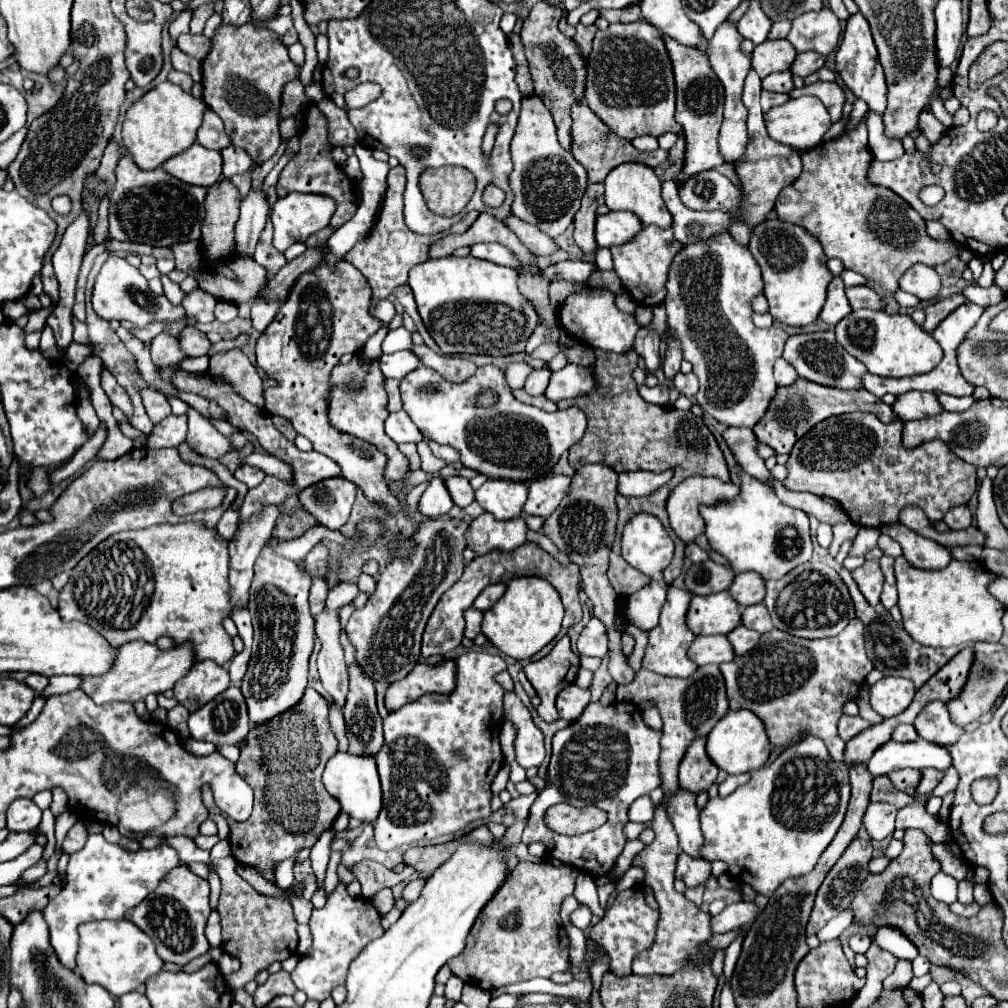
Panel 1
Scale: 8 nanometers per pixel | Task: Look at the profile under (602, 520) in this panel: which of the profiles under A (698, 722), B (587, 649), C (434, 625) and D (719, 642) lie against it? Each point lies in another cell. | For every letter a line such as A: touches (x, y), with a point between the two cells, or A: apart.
A: touches (632, 679)
B: touches (607, 630)
C: touches (578, 569)
D: apart

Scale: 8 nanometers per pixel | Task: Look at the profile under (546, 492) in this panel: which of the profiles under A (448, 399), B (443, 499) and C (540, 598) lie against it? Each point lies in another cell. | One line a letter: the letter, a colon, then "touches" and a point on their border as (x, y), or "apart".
A: touches (540, 478)
B: apart
C: apart

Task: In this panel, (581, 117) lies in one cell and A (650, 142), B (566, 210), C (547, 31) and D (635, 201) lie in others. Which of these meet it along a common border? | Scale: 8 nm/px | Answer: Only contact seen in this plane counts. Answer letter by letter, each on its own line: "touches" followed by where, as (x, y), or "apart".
A: touches (641, 151)
B: touches (582, 166)
C: touches (572, 124)
D: touches (625, 163)

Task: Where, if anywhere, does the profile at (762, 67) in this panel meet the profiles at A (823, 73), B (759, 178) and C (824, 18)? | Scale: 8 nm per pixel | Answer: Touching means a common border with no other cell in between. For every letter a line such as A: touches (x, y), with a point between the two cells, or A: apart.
A: apart
B: touches (756, 73)
C: touches (792, 45)

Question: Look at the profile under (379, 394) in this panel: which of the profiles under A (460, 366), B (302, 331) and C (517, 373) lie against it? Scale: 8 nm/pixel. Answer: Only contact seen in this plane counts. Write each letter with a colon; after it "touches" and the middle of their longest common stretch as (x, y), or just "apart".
A: apart
B: touches (356, 436)
C: apart

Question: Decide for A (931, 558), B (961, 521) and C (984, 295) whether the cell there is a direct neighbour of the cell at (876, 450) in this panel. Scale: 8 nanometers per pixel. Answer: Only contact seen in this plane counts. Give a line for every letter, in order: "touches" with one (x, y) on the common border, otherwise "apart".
A: touches (890, 525)
B: touches (953, 507)
C: apart

